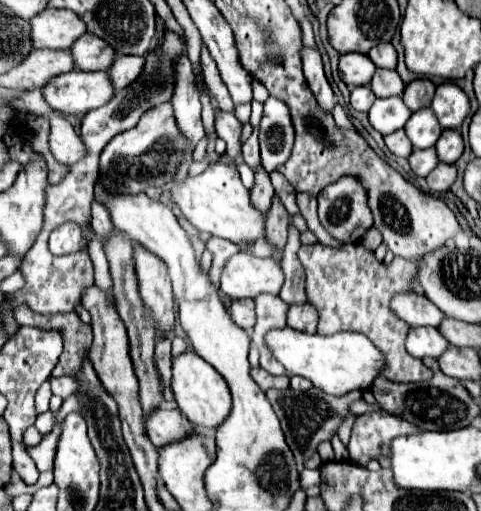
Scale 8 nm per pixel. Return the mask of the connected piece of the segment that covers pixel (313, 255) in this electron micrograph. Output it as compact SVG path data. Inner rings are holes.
M348 243L342 247L326 247L326 245L302 245L298 251L298 259L304 265L306 271L306 295L310 305L316 307L318 311L319 321L317 325L317 333L320 335L332 335L338 331L360 331L364 333L384 355L386 355L386 369L384 369L384 377L388 377L390 381L424 381L432 377L432 371L426 367L420 359L408 355L406 347L404 347L404 339L410 331L410 325L404 323L398 315L394 315L394 311L390 311L390 299L396 293L410 293L412 291L412 281L416 279L416 263L402 259L402 257L394 257L390 265L378 261L374 257L374 253L366 247L362 247L360 243Z

